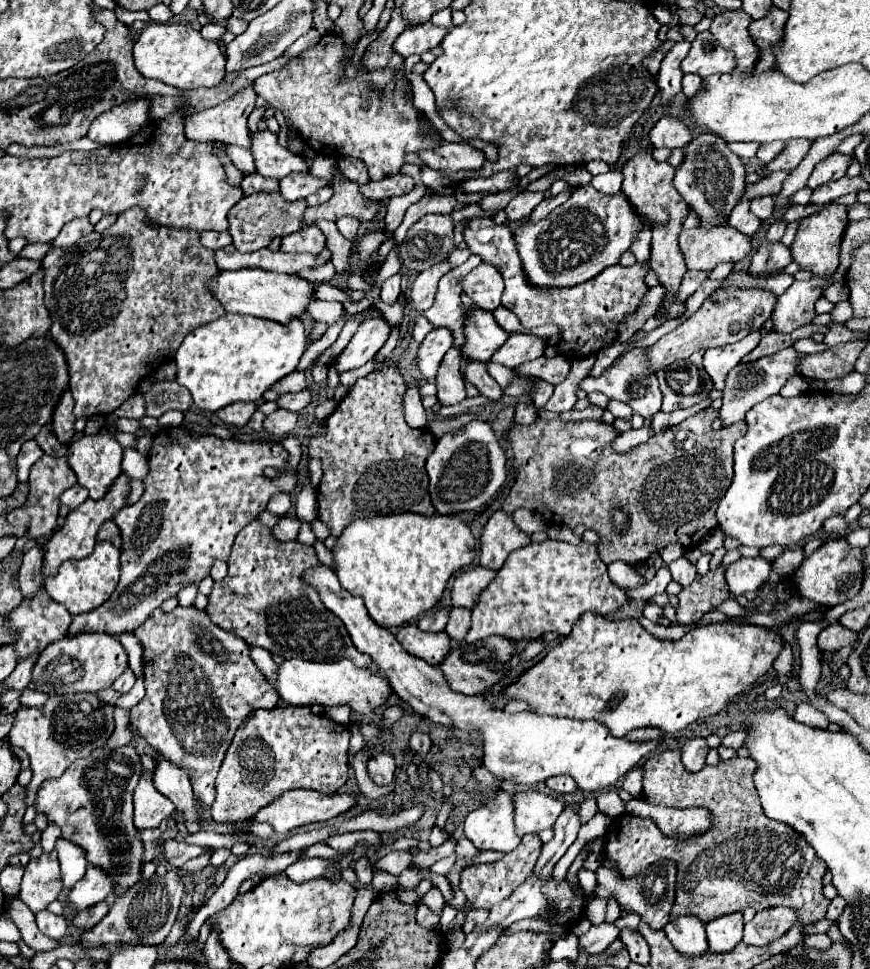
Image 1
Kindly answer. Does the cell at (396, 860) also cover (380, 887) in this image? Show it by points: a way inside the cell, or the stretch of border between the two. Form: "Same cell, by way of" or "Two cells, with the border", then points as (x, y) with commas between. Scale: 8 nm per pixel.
Two cells, with the border (375, 871), (385, 870), (386, 872), (393, 874), (394, 876), (398, 876)

